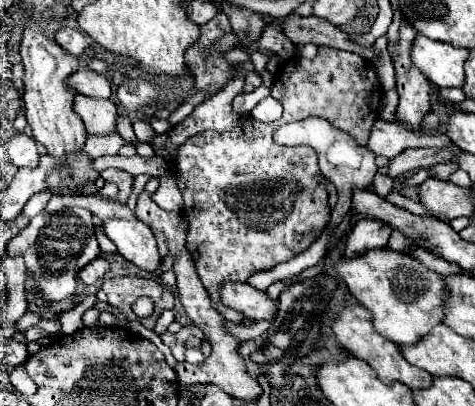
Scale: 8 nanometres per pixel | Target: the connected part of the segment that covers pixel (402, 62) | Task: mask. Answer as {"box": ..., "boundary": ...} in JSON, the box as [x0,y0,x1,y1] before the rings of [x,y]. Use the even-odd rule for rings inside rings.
{"box":[387,19,431,129],"boundary":[[[403,19],[399,27],[399,41],[387,45],[395,65],[399,93],[397,119],[405,119],[413,129],[419,129],[421,117],[431,109],[431,83],[417,67],[413,67],[411,61],[411,47],[417,35],[419,31]]]}

